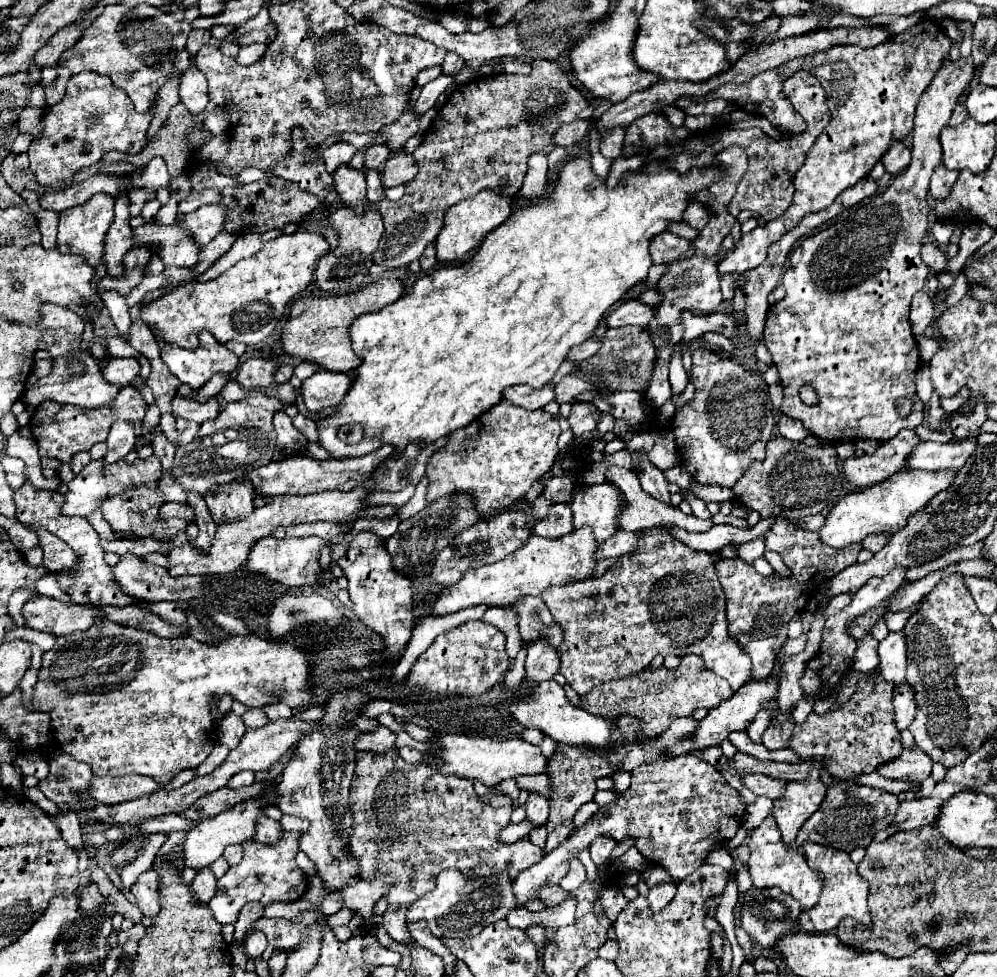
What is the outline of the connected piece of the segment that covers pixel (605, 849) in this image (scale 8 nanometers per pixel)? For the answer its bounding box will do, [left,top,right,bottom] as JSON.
[590,838,616,866]

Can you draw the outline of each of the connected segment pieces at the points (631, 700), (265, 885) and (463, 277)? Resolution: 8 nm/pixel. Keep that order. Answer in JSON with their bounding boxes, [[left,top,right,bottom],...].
[[580,654,734,738],[208,832,306,924],[314,152,722,460]]

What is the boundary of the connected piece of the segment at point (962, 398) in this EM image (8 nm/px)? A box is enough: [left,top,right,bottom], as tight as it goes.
[940,387,970,412]

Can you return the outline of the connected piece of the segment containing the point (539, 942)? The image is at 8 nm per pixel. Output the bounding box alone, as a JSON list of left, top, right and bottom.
[524,926,548,950]

